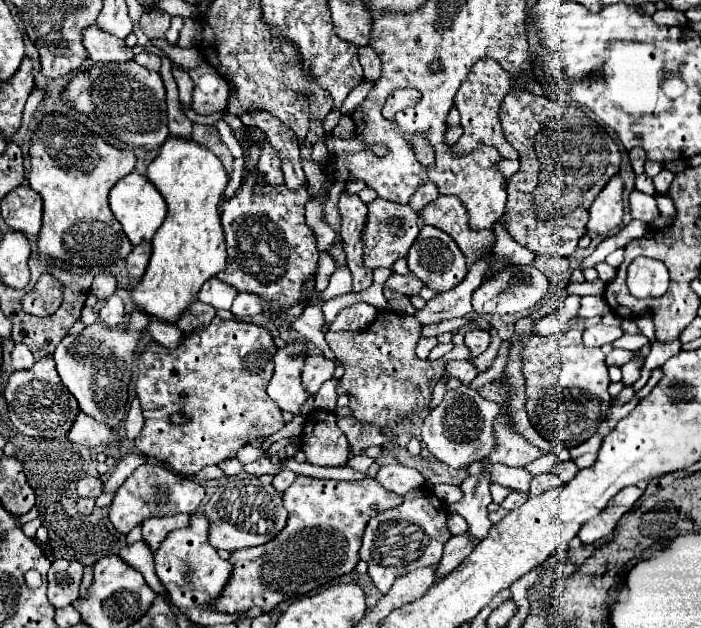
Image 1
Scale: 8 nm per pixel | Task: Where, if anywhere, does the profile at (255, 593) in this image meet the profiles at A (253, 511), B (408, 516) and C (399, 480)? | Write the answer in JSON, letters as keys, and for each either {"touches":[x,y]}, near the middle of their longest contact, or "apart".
{"A":{"touches":[275,536]},"B":{"touches":[369,520]},"C":{"touches":[386,489]}}

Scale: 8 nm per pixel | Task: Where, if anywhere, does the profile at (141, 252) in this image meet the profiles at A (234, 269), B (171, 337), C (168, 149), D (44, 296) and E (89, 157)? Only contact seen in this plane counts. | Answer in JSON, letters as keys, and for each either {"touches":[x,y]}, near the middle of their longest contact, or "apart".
{"A":"apart","B":"apart","C":{"touches":[148,261]},"D":"apart","E":{"touches":[128,253]}}

